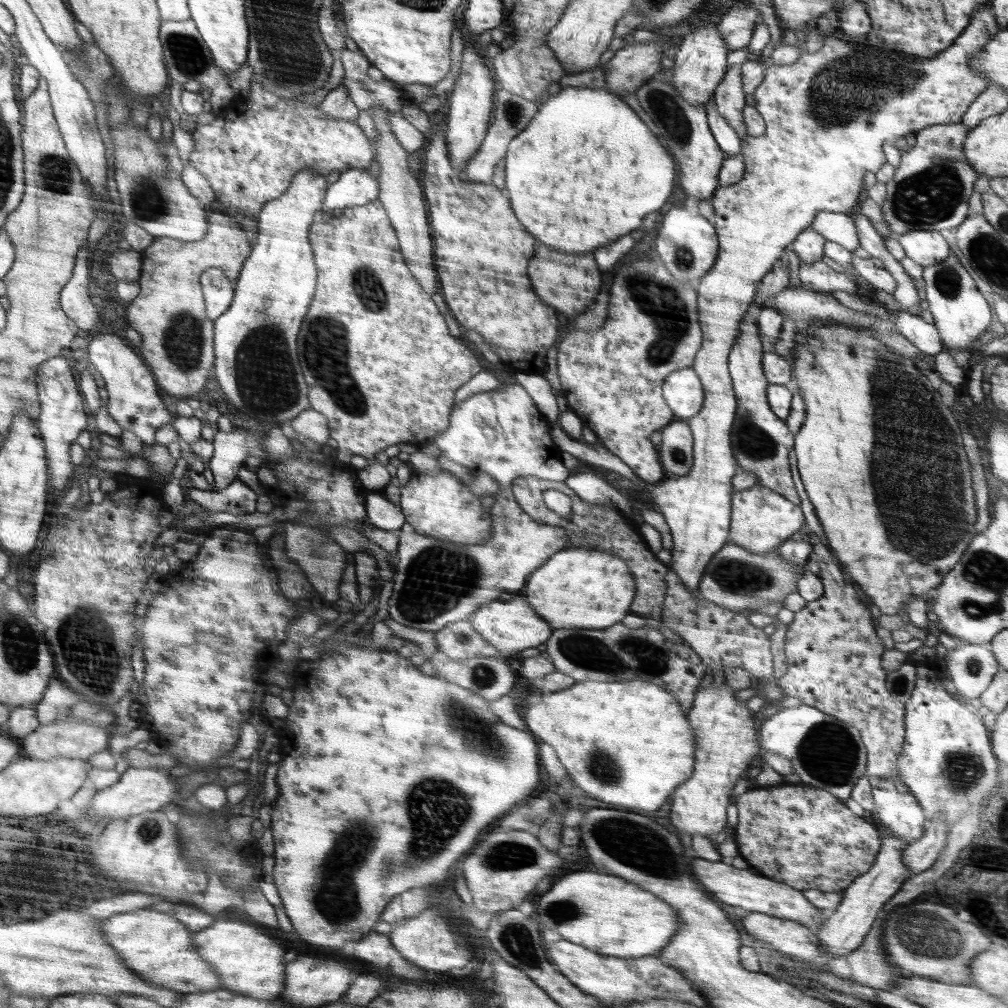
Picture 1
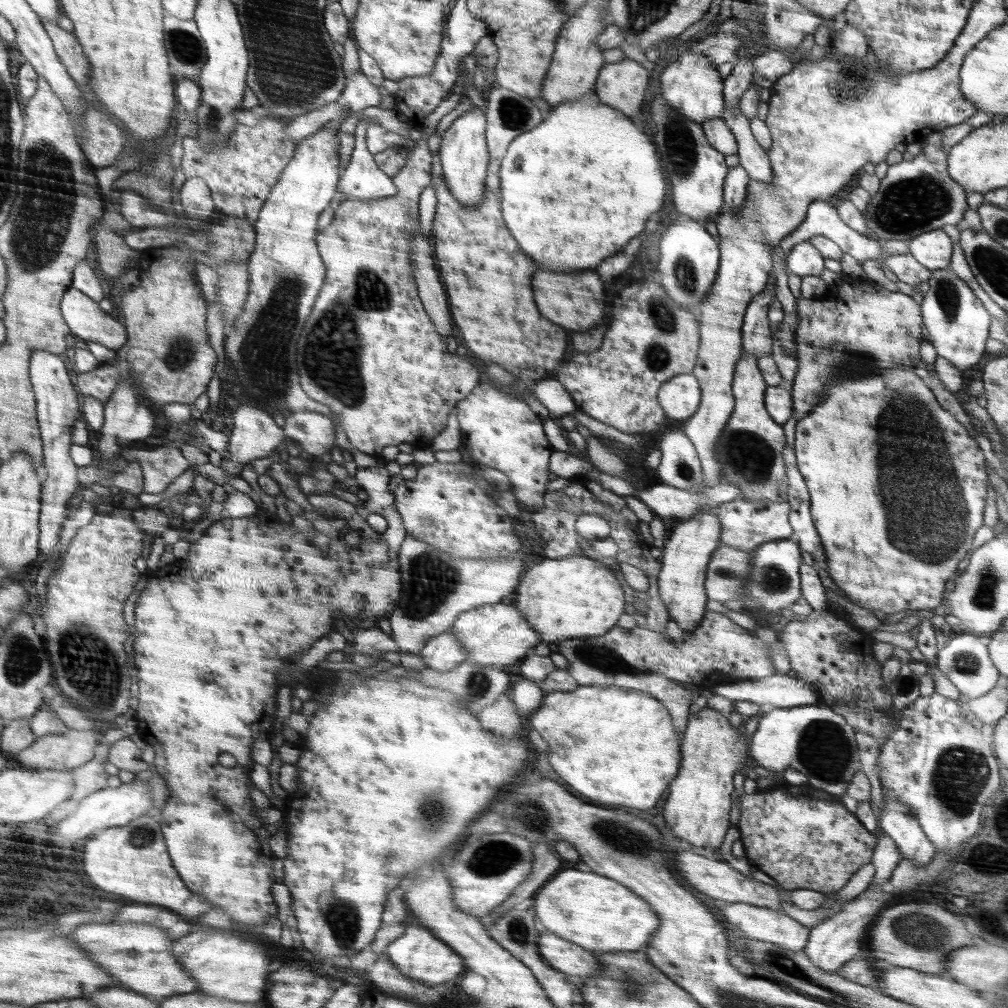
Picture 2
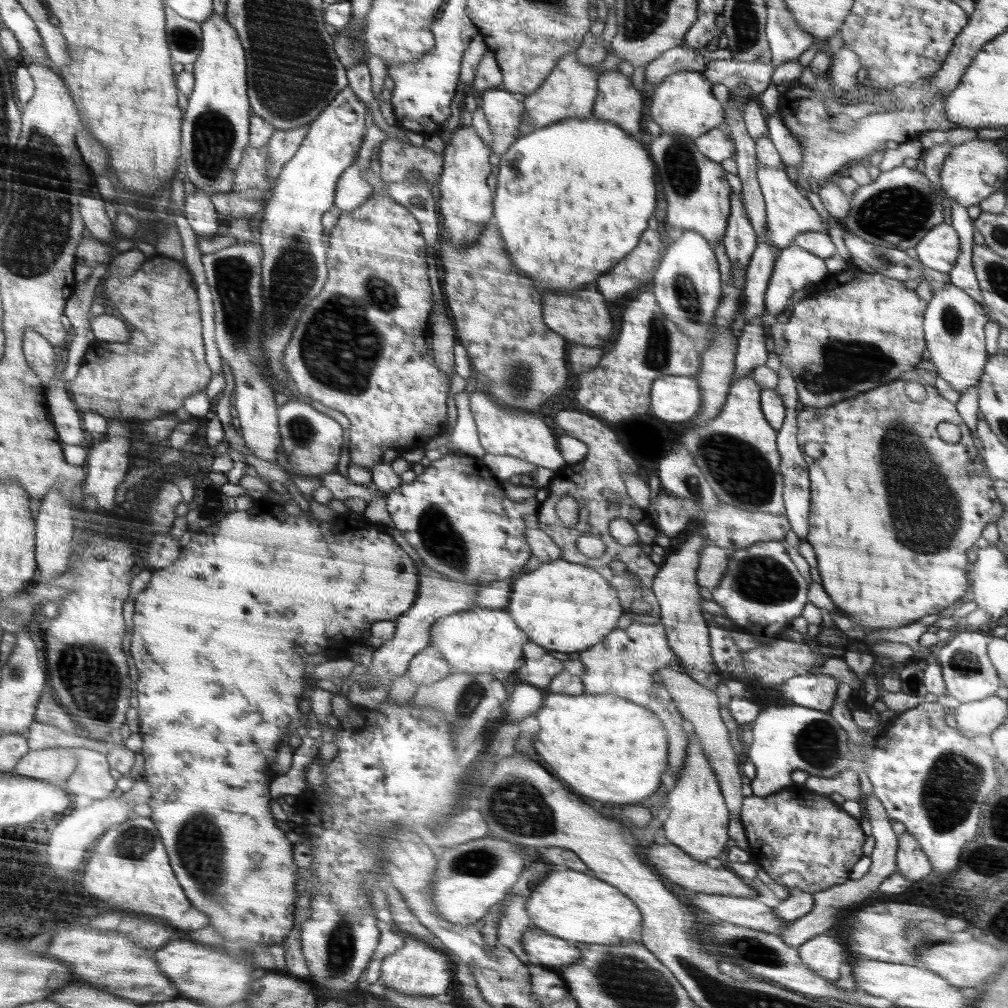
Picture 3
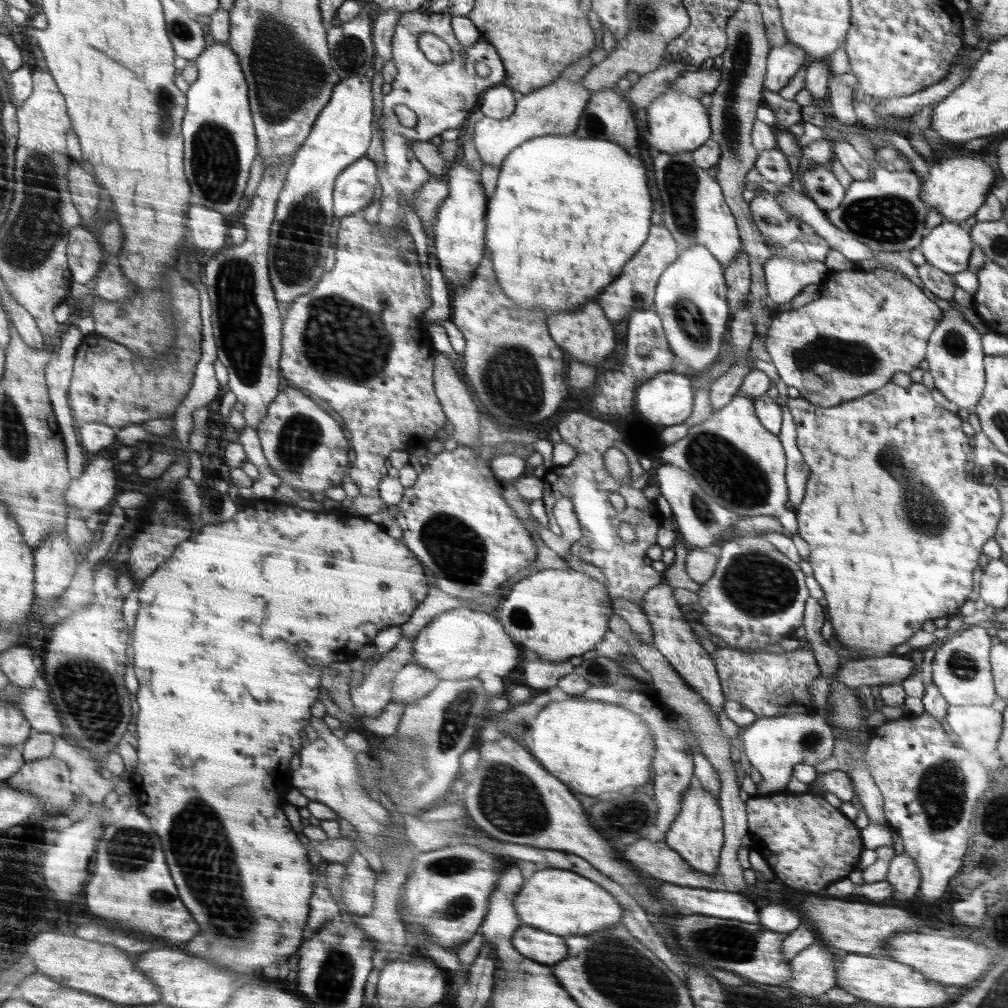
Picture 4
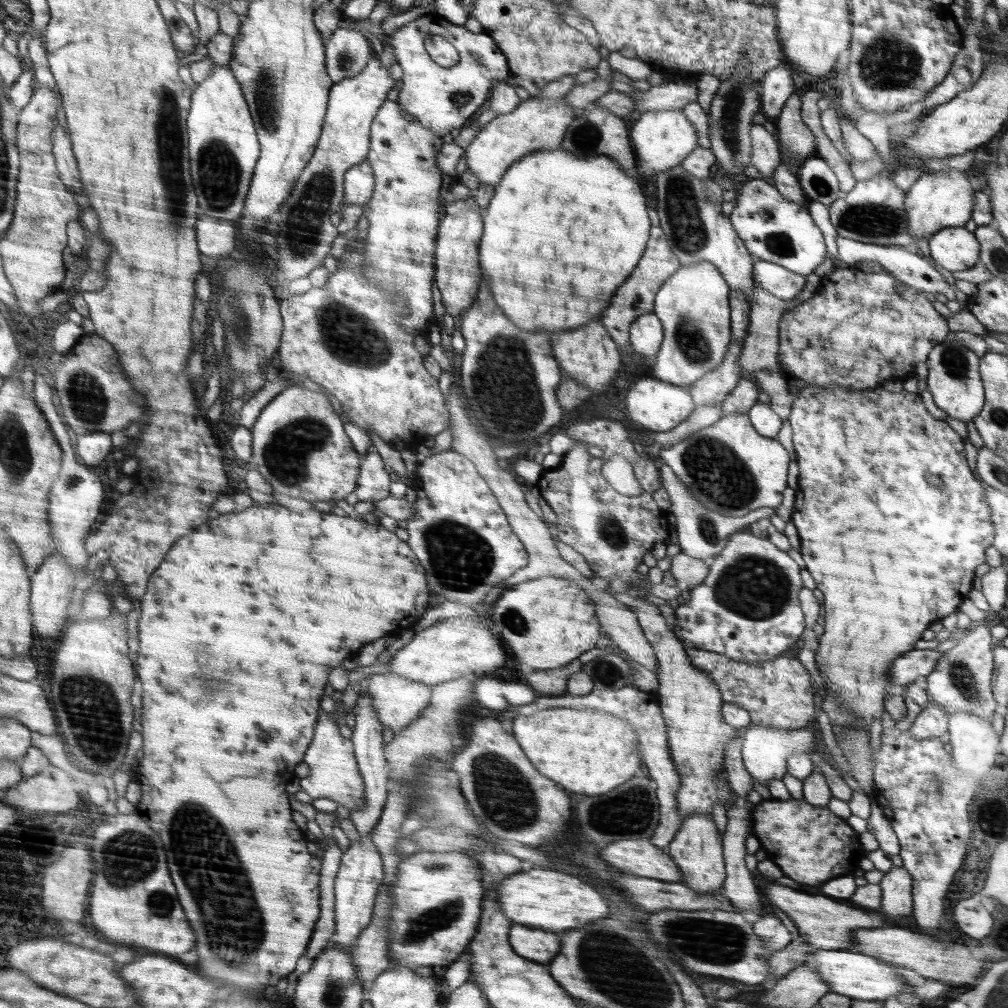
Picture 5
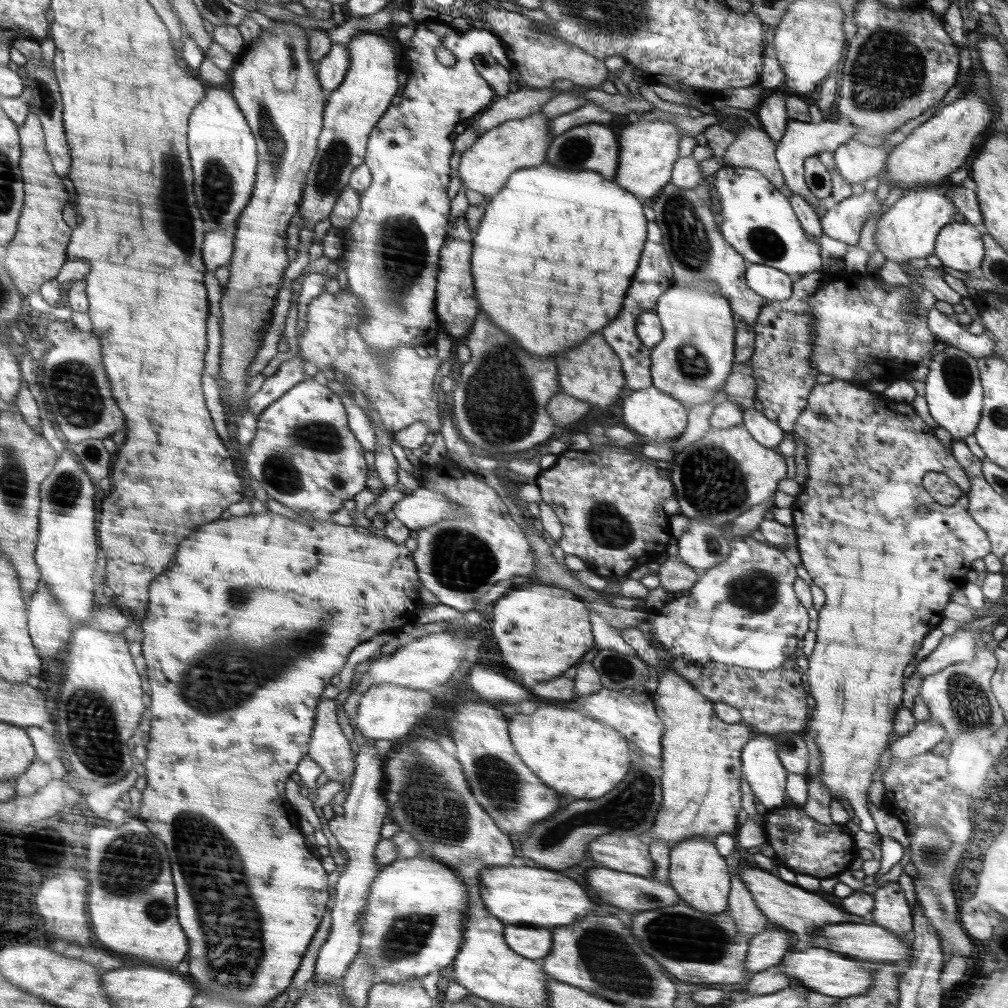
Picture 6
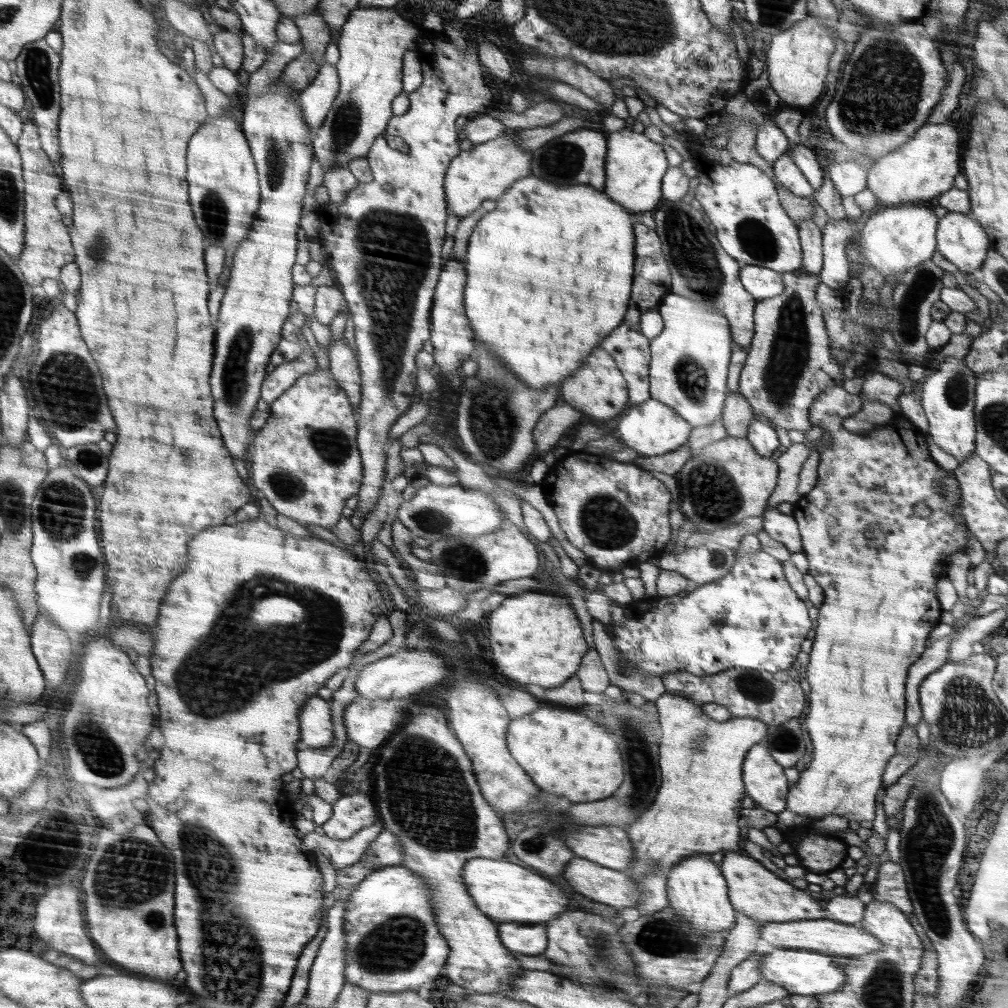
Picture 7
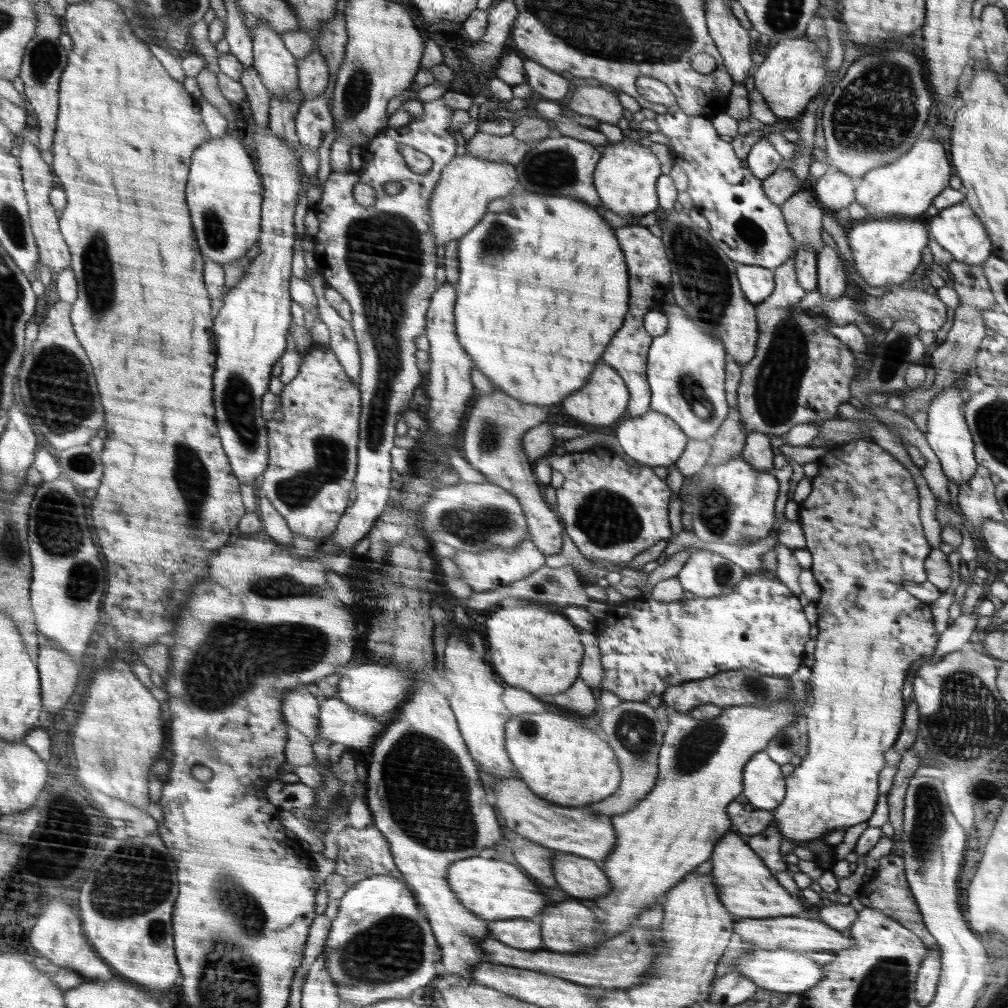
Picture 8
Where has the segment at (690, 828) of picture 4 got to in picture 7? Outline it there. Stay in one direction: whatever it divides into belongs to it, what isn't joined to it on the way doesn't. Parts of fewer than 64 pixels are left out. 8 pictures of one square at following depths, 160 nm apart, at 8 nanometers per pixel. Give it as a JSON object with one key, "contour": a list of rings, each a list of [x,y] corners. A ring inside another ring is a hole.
{"contour":[[[708,854],[685,856],[667,873],[667,899],[669,907],[675,909],[684,920],[694,925],[699,934],[722,932],[735,925],[735,907],[729,899],[728,880],[721,868],[710,861]]]}

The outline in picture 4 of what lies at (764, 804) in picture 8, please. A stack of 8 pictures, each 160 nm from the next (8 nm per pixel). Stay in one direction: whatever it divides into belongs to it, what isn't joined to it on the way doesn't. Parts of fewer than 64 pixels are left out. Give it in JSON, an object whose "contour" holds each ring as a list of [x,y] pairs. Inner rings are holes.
{"contour":[[[818,712],[757,718],[746,727],[740,738],[744,742],[744,754],[763,778],[761,783],[756,784],[761,796],[784,792],[796,764],[810,764],[816,768],[820,763],[832,760],[832,748],[835,748],[836,742],[832,728]]]}

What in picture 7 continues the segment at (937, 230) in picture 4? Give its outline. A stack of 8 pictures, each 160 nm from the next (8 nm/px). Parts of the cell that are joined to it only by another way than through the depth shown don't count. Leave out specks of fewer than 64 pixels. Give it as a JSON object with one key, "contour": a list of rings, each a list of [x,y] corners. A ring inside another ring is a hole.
{"contour":[[[949,211],[940,219],[939,230],[939,251],[944,258],[958,267],[964,274],[974,273],[986,262],[987,252],[993,247],[986,229],[975,218],[968,214]]]}

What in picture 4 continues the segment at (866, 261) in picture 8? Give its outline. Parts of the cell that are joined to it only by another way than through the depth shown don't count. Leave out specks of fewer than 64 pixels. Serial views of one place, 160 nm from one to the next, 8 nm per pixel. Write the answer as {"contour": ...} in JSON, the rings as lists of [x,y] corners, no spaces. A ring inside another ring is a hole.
{"contour":[[[956,156],[955,158],[942,159],[931,167],[931,174],[922,179],[920,197],[929,209],[934,208],[942,214],[943,220],[963,224],[967,218],[974,215],[987,202],[994,172],[988,164],[974,156]]]}

